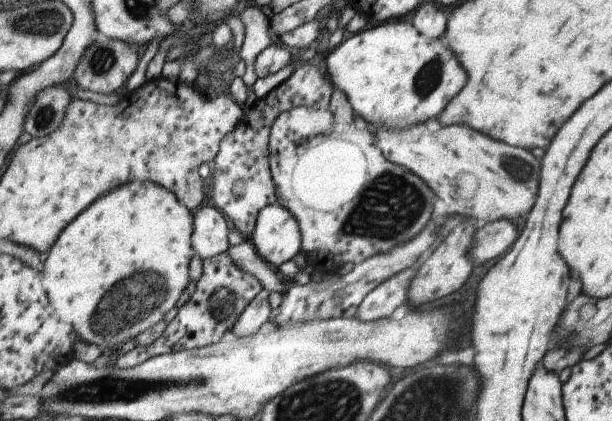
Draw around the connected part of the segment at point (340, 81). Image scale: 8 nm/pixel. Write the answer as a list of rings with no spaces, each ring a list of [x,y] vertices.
[[[409,19],[384,22],[377,27],[368,29],[367,31],[357,32],[333,49],[325,59],[325,67],[327,68],[327,72],[330,73],[331,80],[334,81],[335,87],[339,88],[340,91],[343,91],[348,96],[349,102],[352,104],[355,113],[363,118],[372,129],[383,128],[387,130],[403,130],[421,124],[422,122],[438,118],[441,113],[445,111],[446,107],[448,107],[448,103],[450,103],[450,101],[452,101],[452,99],[454,99],[454,97],[464,89],[464,83],[466,83],[466,73],[464,73],[464,69],[456,63],[452,51],[450,51],[448,47],[442,45],[442,39],[438,41],[430,41],[430,38],[423,36]]]

